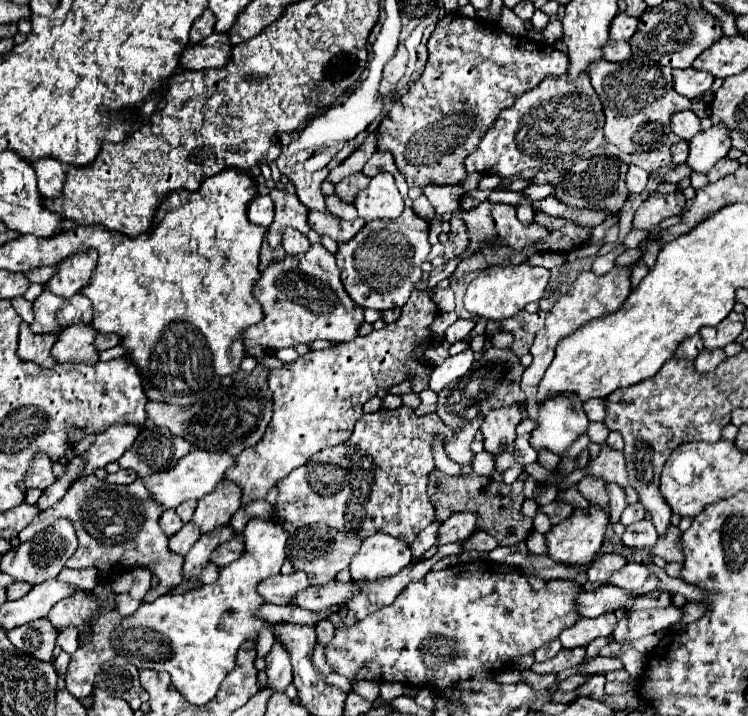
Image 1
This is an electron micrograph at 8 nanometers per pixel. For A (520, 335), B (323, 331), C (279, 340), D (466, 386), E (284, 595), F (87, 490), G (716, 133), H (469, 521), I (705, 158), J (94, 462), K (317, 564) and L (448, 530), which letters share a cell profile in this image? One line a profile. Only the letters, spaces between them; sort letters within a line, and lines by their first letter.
A
B C
D
E
F
G I
H L
J
K

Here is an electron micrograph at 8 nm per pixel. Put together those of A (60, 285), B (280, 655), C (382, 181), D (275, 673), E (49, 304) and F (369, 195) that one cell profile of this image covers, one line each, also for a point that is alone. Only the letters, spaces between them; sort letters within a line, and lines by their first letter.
A
B D
C F
E

